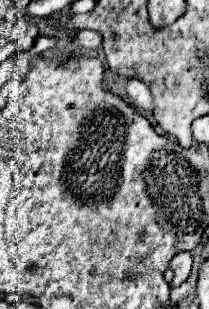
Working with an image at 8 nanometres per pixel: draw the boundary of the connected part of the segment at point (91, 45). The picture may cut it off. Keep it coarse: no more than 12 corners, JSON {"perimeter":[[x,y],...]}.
{"perimeter":[[84,29],[74,35],[82,49],[98,49],[102,35]]}

